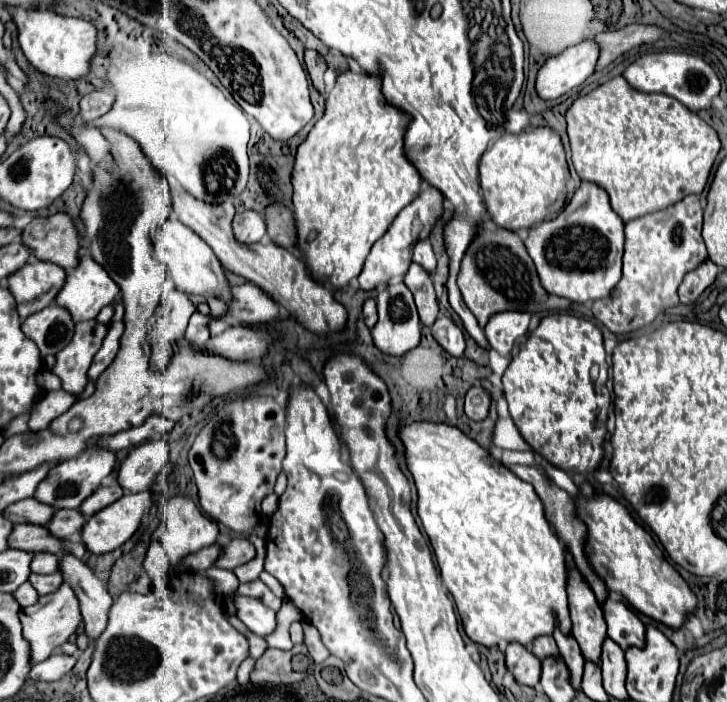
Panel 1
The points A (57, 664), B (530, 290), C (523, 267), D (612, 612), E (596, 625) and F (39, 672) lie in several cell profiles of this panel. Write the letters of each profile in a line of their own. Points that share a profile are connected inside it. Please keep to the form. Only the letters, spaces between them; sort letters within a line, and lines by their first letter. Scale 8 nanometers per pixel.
A F
B C
D
E

